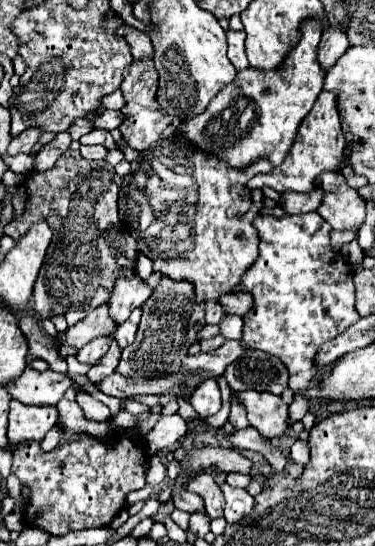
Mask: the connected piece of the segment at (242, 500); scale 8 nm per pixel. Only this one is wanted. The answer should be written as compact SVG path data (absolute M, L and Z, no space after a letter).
M222 482L218 484L224 498L226 498L226 506L224 506L224 518L228 524L236 524L240 522L244 516L248 516L252 512L254 506L254 498L242 490L242 488L232 488L230 484Z

